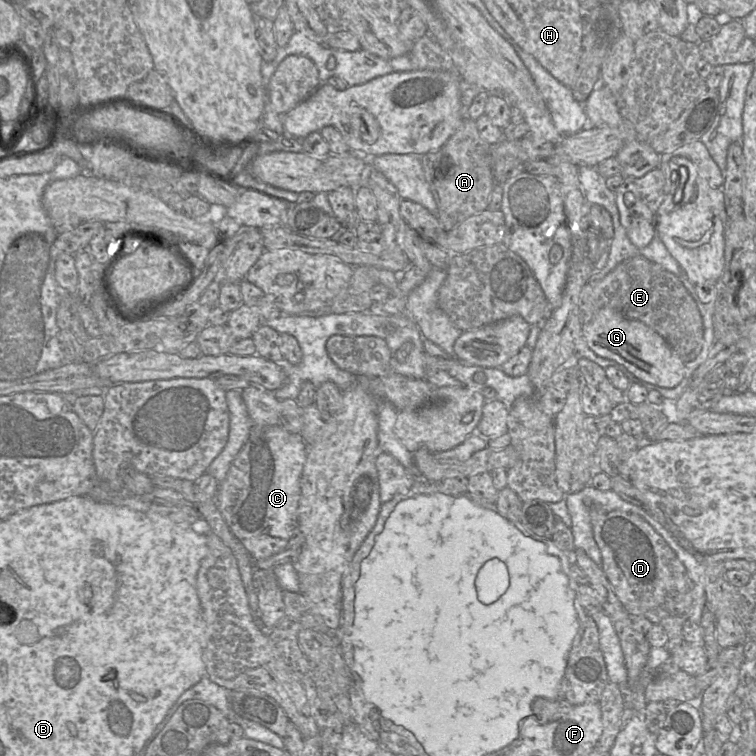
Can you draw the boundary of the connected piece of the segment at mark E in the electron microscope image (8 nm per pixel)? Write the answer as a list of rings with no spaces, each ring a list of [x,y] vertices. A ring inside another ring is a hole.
[[[643,256],[625,259],[603,279],[588,281],[580,293],[578,306],[582,327],[599,309],[608,307],[650,326],[667,341],[684,363],[694,360],[701,352],[704,326],[695,300],[677,276]]]

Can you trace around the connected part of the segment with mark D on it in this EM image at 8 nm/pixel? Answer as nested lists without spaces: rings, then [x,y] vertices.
[[[589,507],[595,541],[602,556],[604,571],[612,589],[629,615],[644,616],[653,624],[661,625],[668,636],[669,653],[684,642],[683,625],[690,618],[693,607],[693,582],[683,563],[665,540],[642,517],[631,512],[603,512],[601,507]]]

